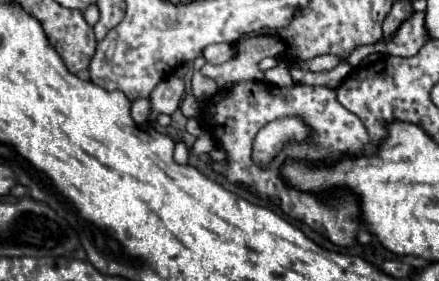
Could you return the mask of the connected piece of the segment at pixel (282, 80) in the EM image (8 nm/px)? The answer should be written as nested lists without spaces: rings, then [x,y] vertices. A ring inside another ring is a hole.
[[[278,58],[278,66],[274,66],[272,70],[266,70],[264,76],[266,76],[266,82],[276,84],[276,86],[292,86],[294,84],[294,80],[290,76],[290,64],[280,58]]]

